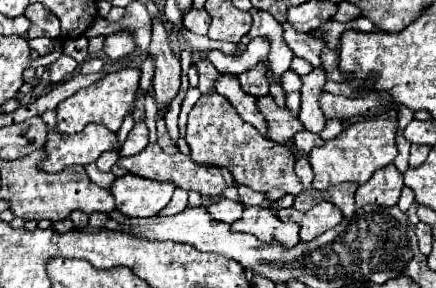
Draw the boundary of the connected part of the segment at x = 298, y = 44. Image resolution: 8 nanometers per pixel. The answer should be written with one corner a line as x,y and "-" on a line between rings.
282,23
282,29
284,29
284,43
294,51
294,55
306,59
312,67
320,67
320,51
324,43
318,41
316,37
310,37
308,33
304,35
294,31
290,23

